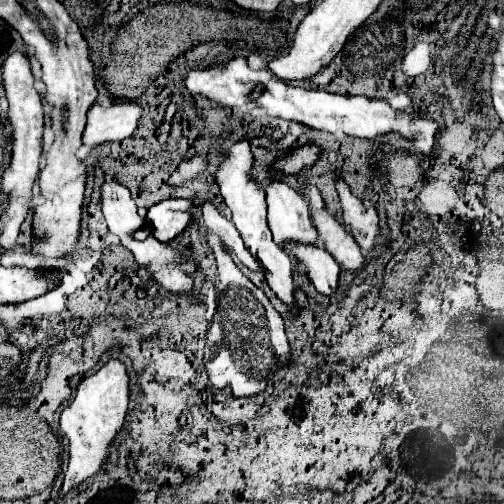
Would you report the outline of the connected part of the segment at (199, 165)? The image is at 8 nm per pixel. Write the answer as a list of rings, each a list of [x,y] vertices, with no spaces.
[[[195,154],[193,158],[183,158],[181,164],[177,166],[177,170],[171,174],[169,186],[177,188],[177,186],[181,186],[187,180],[197,178],[199,174],[203,174],[207,170],[207,166],[209,166],[209,160],[203,154]]]

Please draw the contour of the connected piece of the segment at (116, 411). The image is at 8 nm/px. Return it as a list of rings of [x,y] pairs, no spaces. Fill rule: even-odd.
[[[109,360],[95,374],[85,376],[77,384],[77,392],[69,406],[61,412],[59,428],[69,440],[69,464],[65,472],[65,480],[61,484],[59,496],[63,498],[73,488],[83,484],[87,478],[99,474],[109,464],[109,452],[117,438],[117,432],[123,430],[127,404],[129,404],[129,374],[121,360]]]

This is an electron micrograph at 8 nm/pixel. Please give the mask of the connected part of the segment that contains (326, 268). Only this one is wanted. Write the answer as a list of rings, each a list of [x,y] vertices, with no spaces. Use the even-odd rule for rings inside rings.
[[[287,242],[285,248],[293,252],[297,260],[305,266],[305,274],[309,276],[317,292],[325,296],[335,296],[339,288],[341,268],[327,250],[321,250],[319,246],[301,246],[293,242]]]

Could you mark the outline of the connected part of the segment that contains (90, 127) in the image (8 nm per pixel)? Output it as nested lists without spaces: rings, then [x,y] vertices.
[[[115,100],[111,106],[95,102],[87,112],[87,126],[83,132],[83,144],[121,142],[129,138],[143,114],[143,106],[131,100]]]

